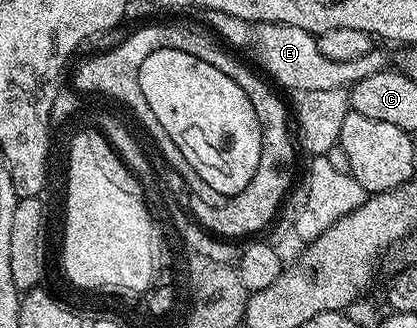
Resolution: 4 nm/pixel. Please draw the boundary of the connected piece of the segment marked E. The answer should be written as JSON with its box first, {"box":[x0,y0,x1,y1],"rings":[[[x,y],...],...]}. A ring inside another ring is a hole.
{"box":[253,21,389,95],"rings":[[[260,21],[253,29],[253,45],[254,48],[259,48],[259,57],[267,68],[266,76],[276,86],[284,85],[287,89],[296,89],[296,94],[299,95],[309,91],[347,89],[361,79],[365,79],[365,75],[373,75],[388,68],[389,61],[379,47],[372,47],[369,55],[364,55],[353,63],[336,63],[334,59],[325,59],[325,55],[321,55],[321,49],[317,47],[315,39],[316,34],[301,31],[301,27],[293,27],[285,23]]]}

